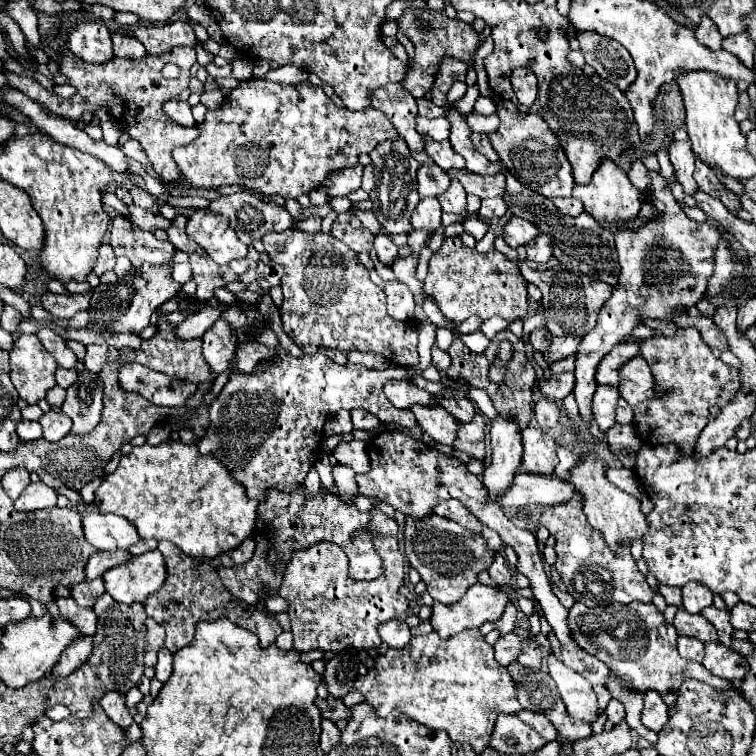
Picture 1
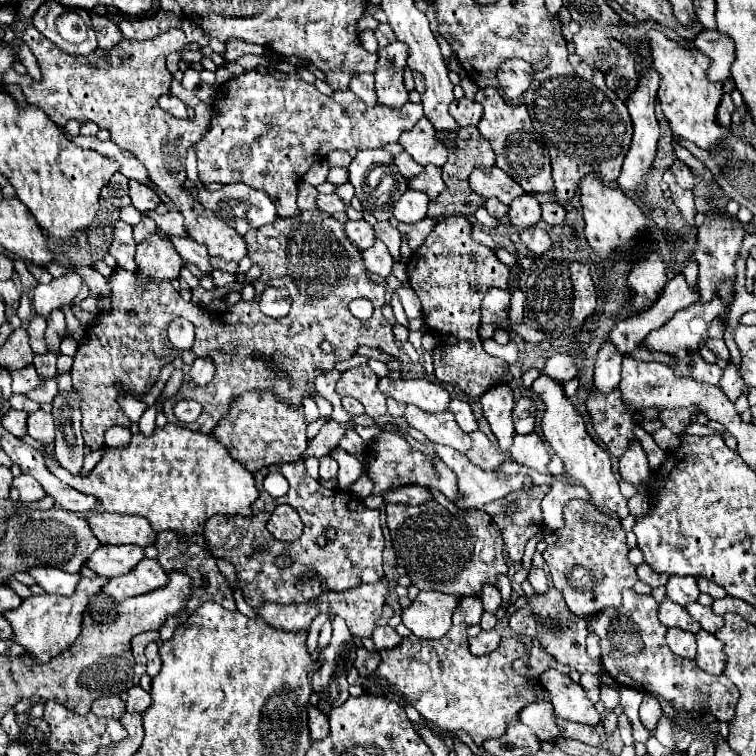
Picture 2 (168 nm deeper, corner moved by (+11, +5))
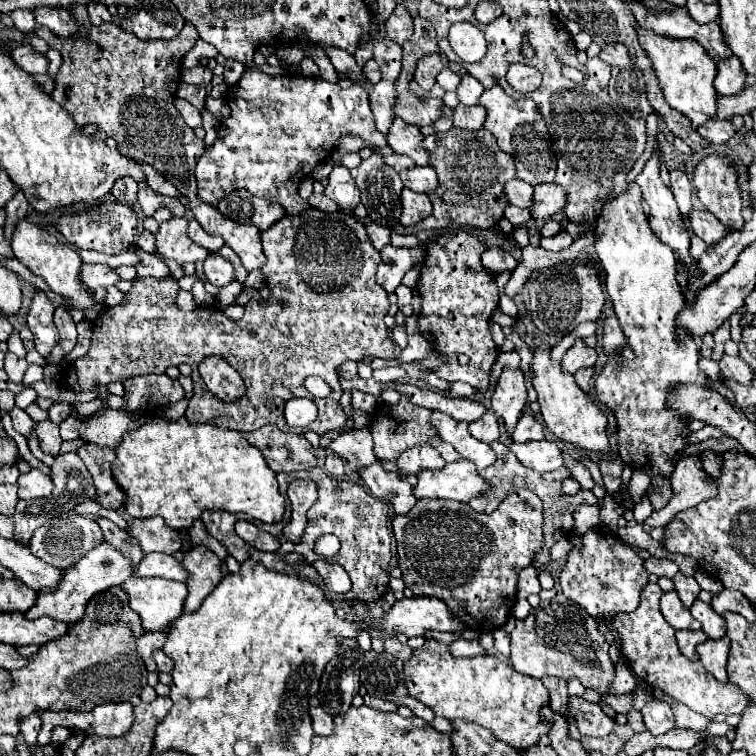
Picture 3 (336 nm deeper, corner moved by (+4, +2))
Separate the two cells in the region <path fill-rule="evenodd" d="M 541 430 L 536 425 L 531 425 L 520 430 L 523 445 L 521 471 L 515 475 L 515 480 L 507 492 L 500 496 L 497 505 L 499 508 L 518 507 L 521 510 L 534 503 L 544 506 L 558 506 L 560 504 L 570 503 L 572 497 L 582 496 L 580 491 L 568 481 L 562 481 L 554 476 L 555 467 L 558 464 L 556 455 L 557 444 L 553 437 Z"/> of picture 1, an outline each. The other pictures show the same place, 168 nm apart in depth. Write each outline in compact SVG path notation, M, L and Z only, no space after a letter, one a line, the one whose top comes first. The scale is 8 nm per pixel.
M536 425L520 430L523 445L521 470L531 474L554 474L558 464L557 444L553 437Z
M525 470L518 471L515 480L507 492L500 496L499 508L518 507L521 510L534 503L544 506L558 506L570 503L572 497L582 496L580 491L568 481L557 476L531 474Z

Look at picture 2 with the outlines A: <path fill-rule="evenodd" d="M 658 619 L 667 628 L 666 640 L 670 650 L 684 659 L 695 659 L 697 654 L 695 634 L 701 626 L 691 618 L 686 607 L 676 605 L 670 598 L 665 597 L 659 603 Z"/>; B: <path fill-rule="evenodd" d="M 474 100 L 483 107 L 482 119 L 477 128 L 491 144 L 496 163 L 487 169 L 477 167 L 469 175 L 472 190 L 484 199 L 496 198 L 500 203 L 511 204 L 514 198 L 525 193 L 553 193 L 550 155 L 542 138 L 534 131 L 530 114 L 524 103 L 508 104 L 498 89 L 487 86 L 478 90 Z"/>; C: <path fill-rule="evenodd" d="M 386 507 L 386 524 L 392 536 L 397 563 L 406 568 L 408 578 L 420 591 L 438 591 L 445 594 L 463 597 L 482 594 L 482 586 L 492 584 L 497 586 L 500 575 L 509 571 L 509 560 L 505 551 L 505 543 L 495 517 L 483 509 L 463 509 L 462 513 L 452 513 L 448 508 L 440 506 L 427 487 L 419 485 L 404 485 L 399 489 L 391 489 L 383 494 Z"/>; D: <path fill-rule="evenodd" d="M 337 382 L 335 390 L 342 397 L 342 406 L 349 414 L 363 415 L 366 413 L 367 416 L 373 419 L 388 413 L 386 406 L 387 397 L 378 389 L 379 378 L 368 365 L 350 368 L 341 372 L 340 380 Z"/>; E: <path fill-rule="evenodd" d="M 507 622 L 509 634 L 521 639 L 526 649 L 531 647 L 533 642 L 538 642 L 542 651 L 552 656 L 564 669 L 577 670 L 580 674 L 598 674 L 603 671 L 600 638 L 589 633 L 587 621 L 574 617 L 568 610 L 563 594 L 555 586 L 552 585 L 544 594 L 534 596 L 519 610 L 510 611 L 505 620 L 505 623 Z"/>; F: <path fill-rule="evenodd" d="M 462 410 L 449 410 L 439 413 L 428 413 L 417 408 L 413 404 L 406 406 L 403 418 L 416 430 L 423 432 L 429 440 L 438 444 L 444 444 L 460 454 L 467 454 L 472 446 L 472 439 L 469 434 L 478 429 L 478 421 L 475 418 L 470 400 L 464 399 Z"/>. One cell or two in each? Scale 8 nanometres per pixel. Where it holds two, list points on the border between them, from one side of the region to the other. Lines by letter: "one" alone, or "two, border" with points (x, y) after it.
A: two, border (667, 629), (672, 626), (679, 627), (689, 630), (694, 635)
B: two, border (494, 165), (503, 169), (525, 192)
C: two, border (432, 500), (428, 499), (417, 505), (408, 503), (385, 504)
D: two, border (342, 397), (344, 395), (353, 397), (363, 406), (365, 412)
E: two, border (589, 633), (586, 636), (587, 653), (600, 659)
F: two, border (450, 409), (449, 411), (459, 427), (468, 434)

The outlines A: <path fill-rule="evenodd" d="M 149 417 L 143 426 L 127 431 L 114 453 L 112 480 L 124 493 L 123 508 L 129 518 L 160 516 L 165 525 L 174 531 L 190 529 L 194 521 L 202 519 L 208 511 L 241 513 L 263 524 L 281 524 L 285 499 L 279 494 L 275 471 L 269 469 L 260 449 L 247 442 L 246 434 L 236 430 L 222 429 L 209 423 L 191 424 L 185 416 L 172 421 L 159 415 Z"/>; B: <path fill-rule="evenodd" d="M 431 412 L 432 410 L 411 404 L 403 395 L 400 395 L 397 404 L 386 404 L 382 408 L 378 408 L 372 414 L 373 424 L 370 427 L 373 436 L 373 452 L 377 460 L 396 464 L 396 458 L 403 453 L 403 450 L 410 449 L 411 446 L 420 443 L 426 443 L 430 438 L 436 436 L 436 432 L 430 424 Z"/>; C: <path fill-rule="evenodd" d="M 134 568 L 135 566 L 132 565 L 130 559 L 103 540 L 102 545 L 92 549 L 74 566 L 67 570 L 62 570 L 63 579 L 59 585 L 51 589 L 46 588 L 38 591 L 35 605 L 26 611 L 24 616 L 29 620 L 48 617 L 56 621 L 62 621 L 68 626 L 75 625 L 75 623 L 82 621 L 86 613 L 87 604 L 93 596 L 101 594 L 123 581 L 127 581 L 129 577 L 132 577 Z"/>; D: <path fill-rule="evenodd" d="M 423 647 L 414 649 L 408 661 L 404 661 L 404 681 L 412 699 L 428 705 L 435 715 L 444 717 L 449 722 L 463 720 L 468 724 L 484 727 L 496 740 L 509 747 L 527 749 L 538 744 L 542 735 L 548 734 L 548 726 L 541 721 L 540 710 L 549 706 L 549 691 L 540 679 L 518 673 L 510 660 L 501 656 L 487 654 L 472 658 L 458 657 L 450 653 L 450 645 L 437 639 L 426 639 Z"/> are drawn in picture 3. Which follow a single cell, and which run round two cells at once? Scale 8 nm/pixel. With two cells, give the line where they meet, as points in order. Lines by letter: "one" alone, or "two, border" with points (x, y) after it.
A: one
B: one
C: one
D: one

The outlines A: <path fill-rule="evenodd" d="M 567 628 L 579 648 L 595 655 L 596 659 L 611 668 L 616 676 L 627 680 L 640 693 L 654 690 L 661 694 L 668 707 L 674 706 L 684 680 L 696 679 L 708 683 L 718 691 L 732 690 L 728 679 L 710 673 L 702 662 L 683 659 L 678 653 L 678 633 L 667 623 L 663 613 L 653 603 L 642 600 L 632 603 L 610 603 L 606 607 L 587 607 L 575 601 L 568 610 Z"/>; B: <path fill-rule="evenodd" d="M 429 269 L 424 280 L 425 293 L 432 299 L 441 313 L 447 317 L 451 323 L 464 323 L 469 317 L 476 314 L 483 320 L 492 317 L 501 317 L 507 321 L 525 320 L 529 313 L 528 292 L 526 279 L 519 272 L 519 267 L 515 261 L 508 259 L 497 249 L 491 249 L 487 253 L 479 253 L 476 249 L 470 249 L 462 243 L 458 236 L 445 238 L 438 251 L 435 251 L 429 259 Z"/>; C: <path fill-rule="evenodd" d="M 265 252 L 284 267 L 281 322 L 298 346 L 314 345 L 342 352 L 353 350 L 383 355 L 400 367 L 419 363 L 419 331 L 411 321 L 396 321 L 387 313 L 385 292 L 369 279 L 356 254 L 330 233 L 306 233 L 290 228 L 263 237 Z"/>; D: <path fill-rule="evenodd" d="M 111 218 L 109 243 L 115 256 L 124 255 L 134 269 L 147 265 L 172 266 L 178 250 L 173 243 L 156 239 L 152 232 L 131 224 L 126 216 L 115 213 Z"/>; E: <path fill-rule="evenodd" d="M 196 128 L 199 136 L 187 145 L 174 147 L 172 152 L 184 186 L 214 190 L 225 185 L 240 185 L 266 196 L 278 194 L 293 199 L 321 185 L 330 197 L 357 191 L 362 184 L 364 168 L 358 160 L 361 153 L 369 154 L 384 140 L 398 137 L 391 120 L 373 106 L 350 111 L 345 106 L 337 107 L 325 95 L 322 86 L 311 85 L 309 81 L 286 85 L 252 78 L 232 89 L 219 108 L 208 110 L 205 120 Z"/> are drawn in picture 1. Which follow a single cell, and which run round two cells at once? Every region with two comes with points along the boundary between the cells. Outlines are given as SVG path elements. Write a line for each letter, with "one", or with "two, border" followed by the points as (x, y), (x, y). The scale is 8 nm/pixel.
A: one
B: one
C: one
D: one
E: two, border (358, 164), (331, 172), (322, 181), (322, 184)

